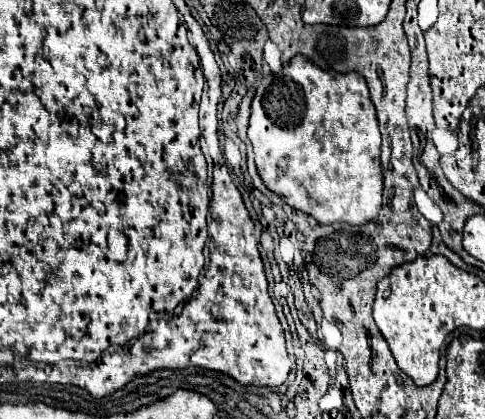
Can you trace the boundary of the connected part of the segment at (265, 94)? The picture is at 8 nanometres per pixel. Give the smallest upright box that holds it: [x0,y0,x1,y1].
[247,55,383,225]

